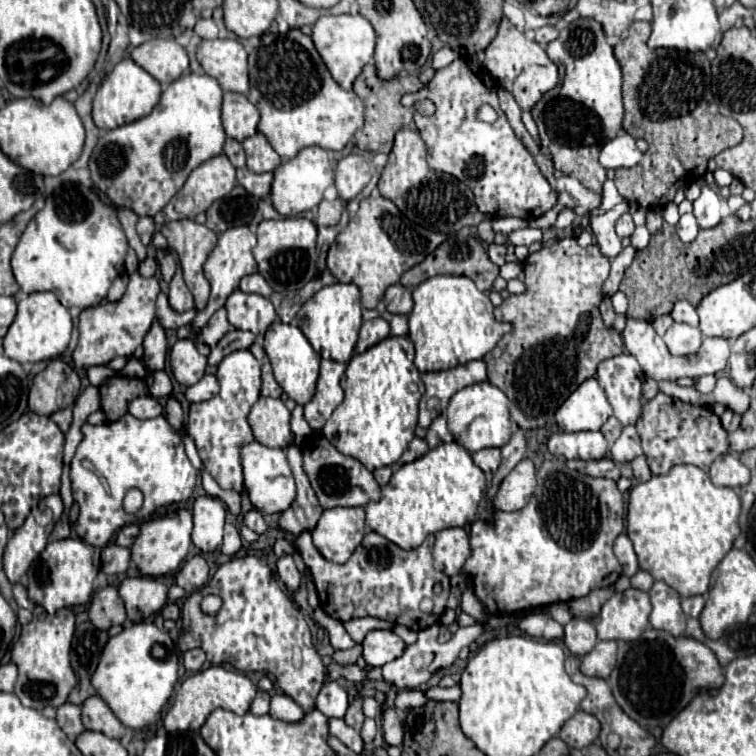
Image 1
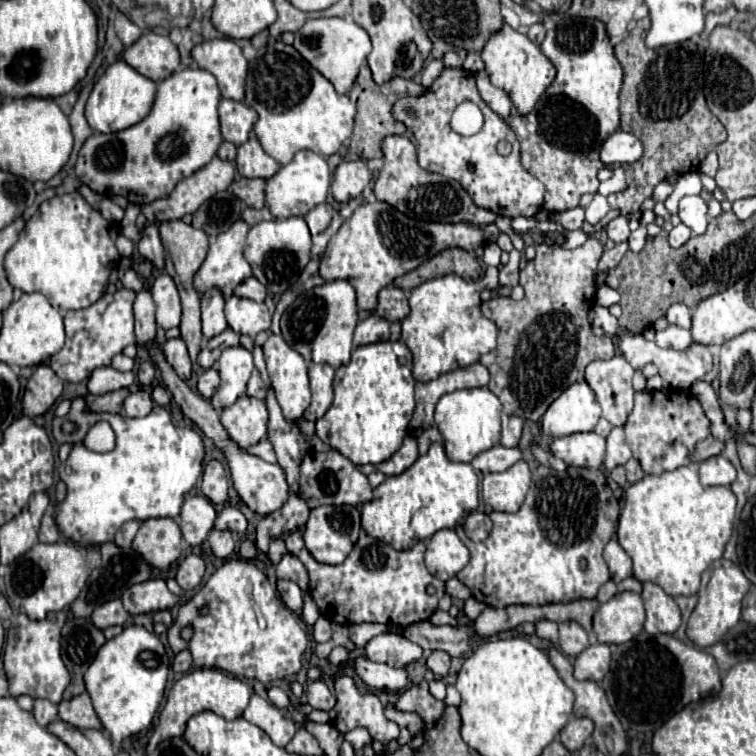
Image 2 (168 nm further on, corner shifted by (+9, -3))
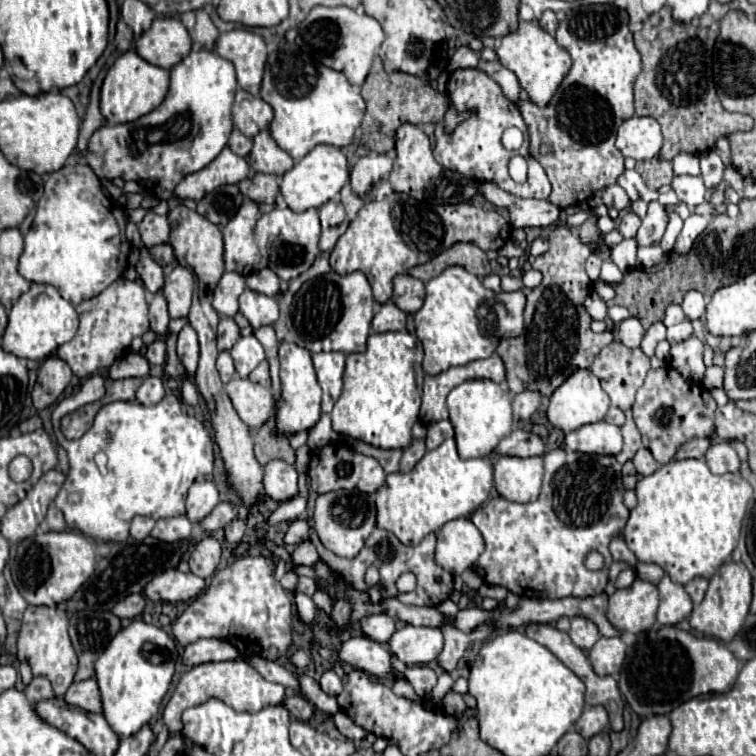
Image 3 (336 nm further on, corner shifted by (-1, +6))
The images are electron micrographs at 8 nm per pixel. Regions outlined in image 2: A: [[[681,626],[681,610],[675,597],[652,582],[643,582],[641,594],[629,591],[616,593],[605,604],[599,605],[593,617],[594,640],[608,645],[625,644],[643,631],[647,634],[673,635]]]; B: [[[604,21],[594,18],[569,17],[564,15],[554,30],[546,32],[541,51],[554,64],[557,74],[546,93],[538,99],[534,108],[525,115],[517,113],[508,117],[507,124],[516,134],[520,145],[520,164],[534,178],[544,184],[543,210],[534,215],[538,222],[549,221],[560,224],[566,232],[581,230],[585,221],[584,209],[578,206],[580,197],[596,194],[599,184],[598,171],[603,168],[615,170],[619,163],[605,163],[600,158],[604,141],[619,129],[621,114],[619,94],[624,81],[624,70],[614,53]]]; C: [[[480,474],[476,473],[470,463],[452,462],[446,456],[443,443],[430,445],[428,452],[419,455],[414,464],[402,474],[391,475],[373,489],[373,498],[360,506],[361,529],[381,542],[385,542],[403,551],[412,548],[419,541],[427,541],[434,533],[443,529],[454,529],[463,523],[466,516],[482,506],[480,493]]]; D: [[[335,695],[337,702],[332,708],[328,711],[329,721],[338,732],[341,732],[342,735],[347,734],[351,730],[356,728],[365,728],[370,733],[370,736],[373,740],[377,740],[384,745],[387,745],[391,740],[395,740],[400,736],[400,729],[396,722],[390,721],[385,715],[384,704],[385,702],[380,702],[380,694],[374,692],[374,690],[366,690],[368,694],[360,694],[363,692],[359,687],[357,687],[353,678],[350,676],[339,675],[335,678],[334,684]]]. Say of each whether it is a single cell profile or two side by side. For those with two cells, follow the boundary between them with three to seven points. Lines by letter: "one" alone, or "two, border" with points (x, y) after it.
A: two, border (641, 594), (640, 597), (644, 606), (643, 630)
B: two, border (577, 206), (562, 211), (543, 209)
C: one
D: one

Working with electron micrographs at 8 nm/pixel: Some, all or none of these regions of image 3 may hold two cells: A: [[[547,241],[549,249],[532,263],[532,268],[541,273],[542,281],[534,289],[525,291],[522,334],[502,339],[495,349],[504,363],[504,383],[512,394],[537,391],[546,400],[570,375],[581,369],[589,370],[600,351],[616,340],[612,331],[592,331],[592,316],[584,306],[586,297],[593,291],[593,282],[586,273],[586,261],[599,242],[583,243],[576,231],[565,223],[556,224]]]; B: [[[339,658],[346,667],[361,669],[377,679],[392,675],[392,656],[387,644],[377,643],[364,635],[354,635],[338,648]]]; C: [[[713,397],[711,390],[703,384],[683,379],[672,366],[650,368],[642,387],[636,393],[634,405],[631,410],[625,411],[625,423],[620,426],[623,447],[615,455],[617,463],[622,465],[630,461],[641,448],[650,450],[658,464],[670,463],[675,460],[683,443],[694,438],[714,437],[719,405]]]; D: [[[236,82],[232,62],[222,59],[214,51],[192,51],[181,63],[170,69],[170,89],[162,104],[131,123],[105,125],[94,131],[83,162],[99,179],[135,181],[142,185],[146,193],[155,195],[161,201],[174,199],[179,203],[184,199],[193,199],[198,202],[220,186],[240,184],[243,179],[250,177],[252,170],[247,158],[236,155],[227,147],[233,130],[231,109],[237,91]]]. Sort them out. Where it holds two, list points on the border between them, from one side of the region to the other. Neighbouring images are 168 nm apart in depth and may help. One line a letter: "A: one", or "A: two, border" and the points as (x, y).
A: one
B: one
C: two, border (631, 410), (632, 418), (639, 432), (643, 447)
D: two, border (226, 145), (209, 163), (198, 170), (186, 174), (175, 185), (172, 191), (173, 198)

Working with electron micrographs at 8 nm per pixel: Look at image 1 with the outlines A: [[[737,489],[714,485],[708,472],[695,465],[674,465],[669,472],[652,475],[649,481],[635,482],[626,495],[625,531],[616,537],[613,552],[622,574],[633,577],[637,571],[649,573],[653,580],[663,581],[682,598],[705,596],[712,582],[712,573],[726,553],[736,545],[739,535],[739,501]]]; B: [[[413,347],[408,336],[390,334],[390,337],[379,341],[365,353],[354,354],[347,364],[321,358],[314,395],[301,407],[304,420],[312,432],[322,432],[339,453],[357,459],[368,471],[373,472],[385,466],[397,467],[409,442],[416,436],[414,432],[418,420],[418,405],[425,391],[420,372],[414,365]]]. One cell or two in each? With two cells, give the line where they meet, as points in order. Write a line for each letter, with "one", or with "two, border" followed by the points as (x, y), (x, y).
A: two, border (625, 531), (625, 534), (632, 543), (640, 569)
B: two, border (346, 364), (341, 384), (343, 398), (322, 426), (322, 431)

